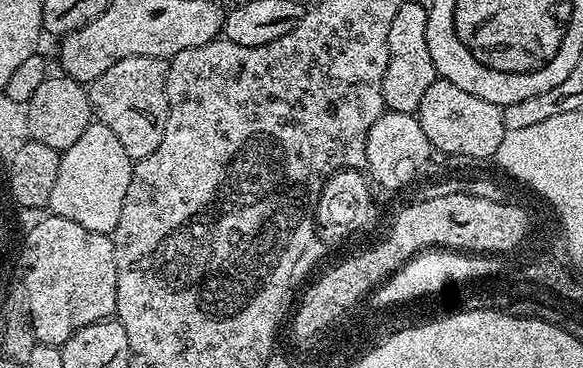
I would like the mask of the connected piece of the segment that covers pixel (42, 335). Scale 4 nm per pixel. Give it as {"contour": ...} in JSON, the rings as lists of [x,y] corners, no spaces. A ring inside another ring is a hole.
{"contour":[[[47,215],[44,221],[39,221],[27,233],[27,238],[23,241],[23,261],[26,266],[34,266],[31,270],[30,282],[25,286],[27,292],[27,305],[25,301],[25,309],[27,313],[35,314],[35,323],[31,327],[35,341],[41,345],[54,345],[61,347],[71,338],[77,331],[81,331],[81,327],[89,327],[98,321],[108,320],[114,314],[115,304],[117,303],[117,271],[115,270],[115,248],[111,242],[111,237],[105,233],[90,233],[85,227],[81,227],[81,223],[73,223],[73,219],[65,219],[64,217],[56,217]]]}

